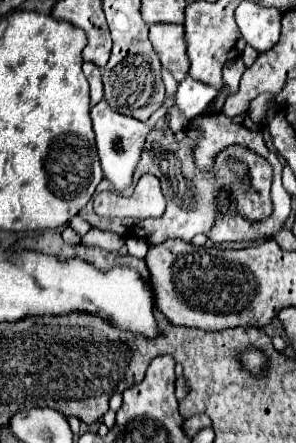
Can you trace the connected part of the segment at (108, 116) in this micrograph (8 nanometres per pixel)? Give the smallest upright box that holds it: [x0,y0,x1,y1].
[91,101,163,191]

